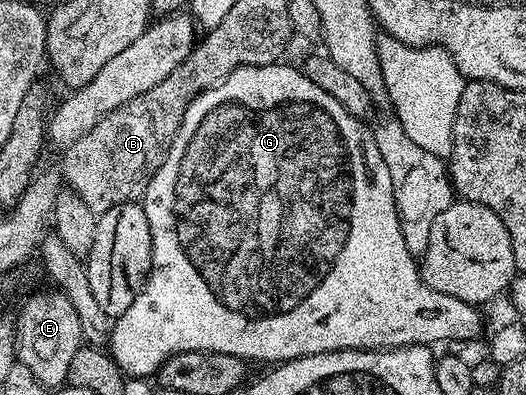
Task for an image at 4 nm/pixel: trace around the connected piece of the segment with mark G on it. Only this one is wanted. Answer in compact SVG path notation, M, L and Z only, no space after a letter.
M281 61L273 62L267 66L238 66L223 82L208 88L203 94L197 94L188 104L184 112L184 120L164 156L164 164L152 176L144 195L144 209L148 216L148 228L152 232L152 264L150 274L146 277L146 285L141 292L132 300L132 308L124 312L120 317L113 319L108 337L108 353L119 366L123 374L132 378L150 378L157 375L158 370L172 356L180 352L189 350L211 350L212 352L224 352L243 360L250 358L278 358L279 363L290 362L293 358L303 358L313 354L323 354L333 350L395 350L398 346L428 346L433 347L434 342L466 342L469 338L474 338L482 330L482 310L470 305L464 300L456 300L456 296L444 296L432 288L422 278L422 272L415 255L408 252L408 244L404 244L404 236L400 232L398 213L396 212L396 200L392 192L392 176L388 176L388 164L384 164L384 156L380 156L380 148L376 144L371 127L354 115L350 115L344 104L336 100L335 96L330 96L328 92L302 73L297 65L282 66Z

